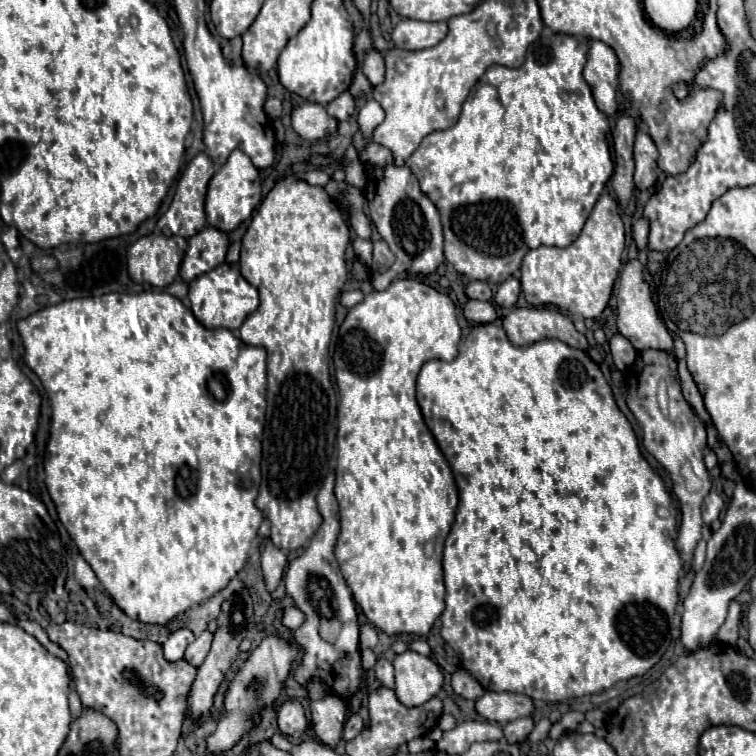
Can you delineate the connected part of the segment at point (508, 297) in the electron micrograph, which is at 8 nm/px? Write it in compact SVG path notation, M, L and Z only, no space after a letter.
M508 278L504 284L500 284L494 300L500 308L510 310L510 308L514 308L518 296L520 296L520 282L516 278Z

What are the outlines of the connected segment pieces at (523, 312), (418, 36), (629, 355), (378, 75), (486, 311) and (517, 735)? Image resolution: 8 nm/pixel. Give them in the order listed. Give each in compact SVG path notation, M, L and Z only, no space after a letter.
M514 308L504 316L504 330L514 346L528 346L544 338L556 338L564 344L588 352L588 340L574 324L552 308Z
M400 20L392 32L392 40L404 50L424 50L442 42L448 34L448 22Z
M614 334L612 340L610 340L608 344L610 344L612 360L614 360L614 364L616 364L618 370L624 370L624 368L628 368L628 366L634 362L634 358L636 358L636 350L632 348L632 344L630 344L624 336Z
M372 44L370 52L364 56L362 72L370 80L372 86L384 82L384 56L378 52L378 48Z
M468 300L468 304L464 306L464 316L472 322L480 322L480 324L486 324L486 322L492 322L496 320L496 310L490 302L480 302L480 300Z
M530 716L526 718L518 718L518 720L512 720L506 724L504 728L504 738L508 742L520 742L526 738L526 734L530 734L534 728L534 720Z

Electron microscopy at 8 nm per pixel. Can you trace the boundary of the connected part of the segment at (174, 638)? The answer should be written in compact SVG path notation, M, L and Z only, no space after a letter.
M180 628L180 630L172 632L172 634L168 636L166 644L162 644L162 648L164 648L164 658L170 660L170 662L180 660L180 658L184 656L186 646L188 646L194 638L196 638L196 636L194 636L192 630L188 630L188 628Z

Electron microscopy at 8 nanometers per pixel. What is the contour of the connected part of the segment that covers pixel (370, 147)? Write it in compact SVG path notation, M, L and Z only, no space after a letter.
M368 142L364 146L364 150L360 152L360 160L366 164L372 164L372 166L386 166L390 164L390 152L388 148L380 146L380 144L374 144L374 142Z

